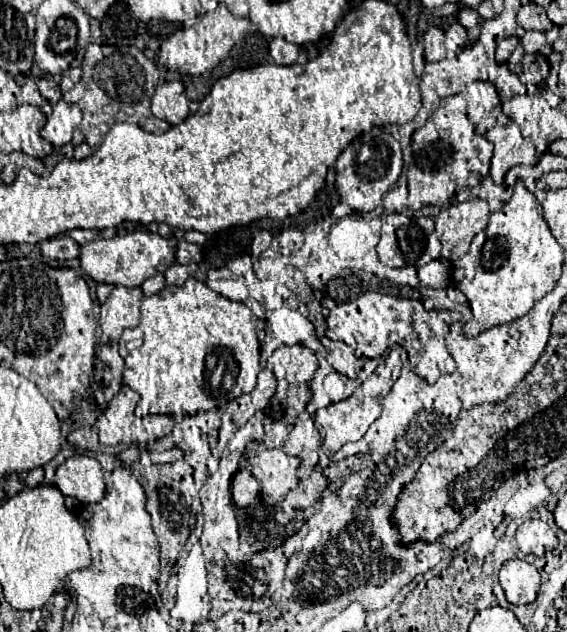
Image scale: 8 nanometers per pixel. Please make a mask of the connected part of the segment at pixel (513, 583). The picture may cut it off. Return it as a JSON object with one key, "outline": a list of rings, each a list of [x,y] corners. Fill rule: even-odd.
{"outline":[[[510,559],[502,563],[498,571],[500,587],[506,595],[506,601],[512,605],[528,605],[536,599],[540,589],[540,573],[536,567],[522,559]]]}

